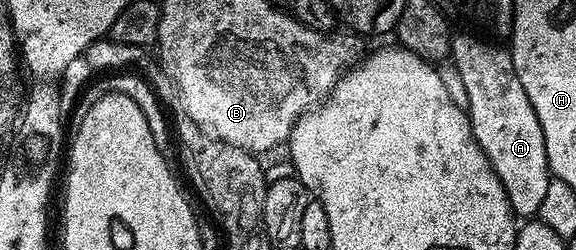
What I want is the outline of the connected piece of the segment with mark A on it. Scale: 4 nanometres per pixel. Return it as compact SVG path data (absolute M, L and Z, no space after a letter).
M455 34L450 40L450 55L468 93L466 111L474 139L488 157L496 177L500 177L510 207L515 216L537 216L552 176L542 126L532 109L532 101L528 101L528 93L524 93L524 85L520 85L520 77L516 77L509 50L481 43L474 35Z

